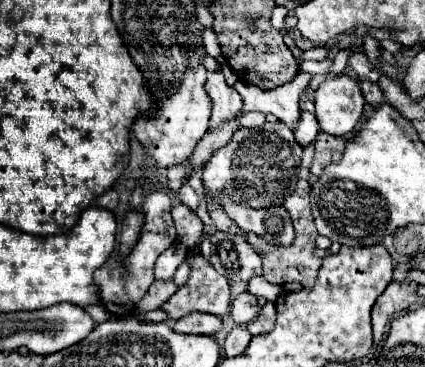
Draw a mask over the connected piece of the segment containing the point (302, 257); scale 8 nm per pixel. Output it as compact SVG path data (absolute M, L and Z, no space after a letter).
M313 144L303 148L303 158L301 158L301 166L299 166L299 176L297 176L297 188L295 192L285 200L285 208L291 214L293 226L295 226L295 242L293 246L273 246L273 244L265 244L265 240L261 240L261 236L249 236L247 234L247 242L261 254L263 258L263 278L269 280L271 284L289 284L289 282L301 282L303 288L313 288L313 282L317 278L319 268L323 266L323 260L315 256L315 238L317 238L317 230L313 224L313 216L311 216L311 206L309 206L309 166L313 160Z

